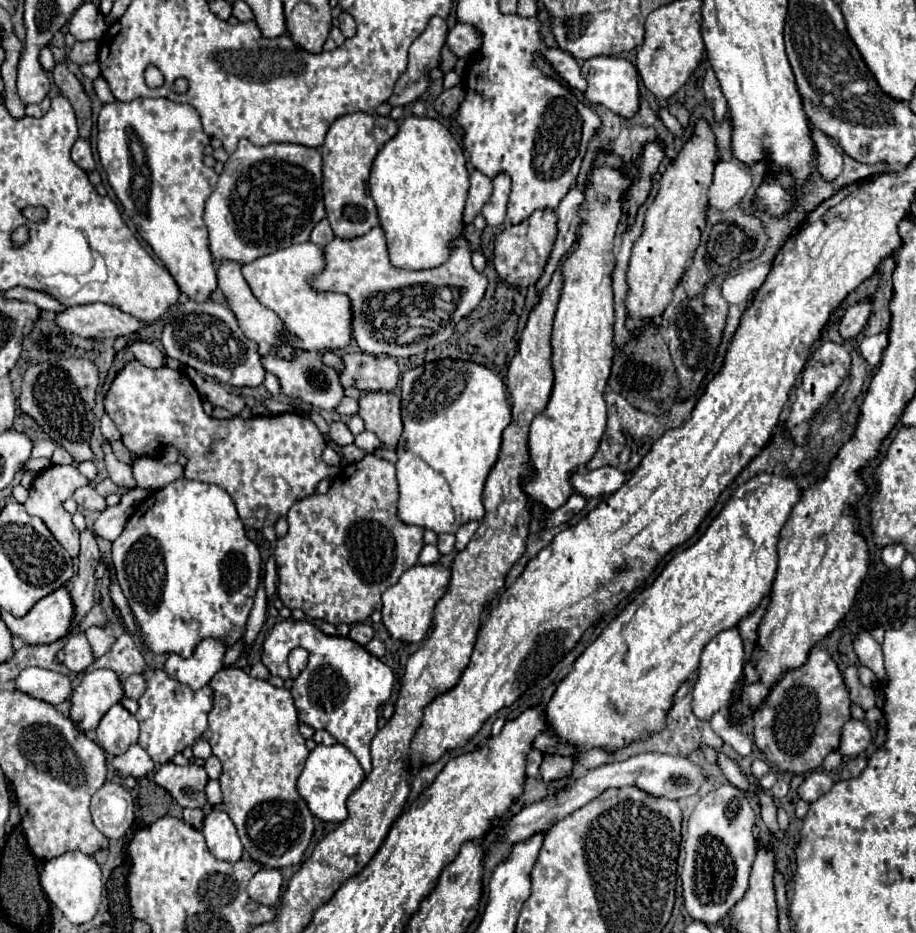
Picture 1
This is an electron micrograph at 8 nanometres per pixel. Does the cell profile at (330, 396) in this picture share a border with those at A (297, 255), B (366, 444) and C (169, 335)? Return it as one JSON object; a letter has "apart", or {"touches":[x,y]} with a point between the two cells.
{"A":{"touches":[310,350]},"B":"apart","C":{"touches":[263,365]}}

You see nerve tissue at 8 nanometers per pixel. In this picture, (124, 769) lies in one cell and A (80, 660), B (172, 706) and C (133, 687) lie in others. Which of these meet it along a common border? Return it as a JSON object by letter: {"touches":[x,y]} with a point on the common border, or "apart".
{"A":"apart","B":{"touches":[147,753]},"C":"apart"}

